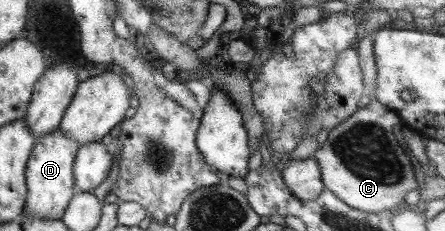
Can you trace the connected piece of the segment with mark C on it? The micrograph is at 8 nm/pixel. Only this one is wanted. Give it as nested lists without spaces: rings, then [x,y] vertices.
[[[367,31],[366,36],[358,42],[357,50],[364,95],[370,98],[371,102],[364,108],[357,108],[352,116],[331,128],[325,142],[316,149],[313,156],[314,161],[318,163],[320,178],[326,190],[346,206],[376,215],[378,212],[391,212],[394,206],[403,202],[408,190],[418,188],[412,164],[392,133],[394,124],[401,123],[401,120],[372,99],[376,88],[374,36],[374,31]]]

